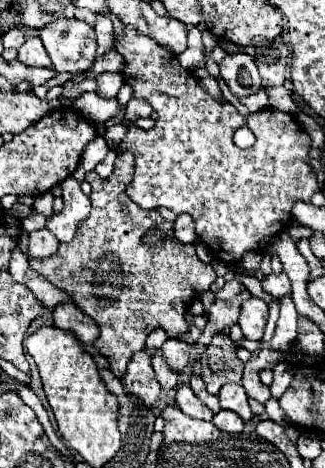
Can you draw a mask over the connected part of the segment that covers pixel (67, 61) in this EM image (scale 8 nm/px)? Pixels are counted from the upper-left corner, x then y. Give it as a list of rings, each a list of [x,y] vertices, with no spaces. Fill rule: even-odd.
[[[61,18],[41,28],[41,40],[57,72],[87,72],[95,62],[97,38],[87,22]]]

